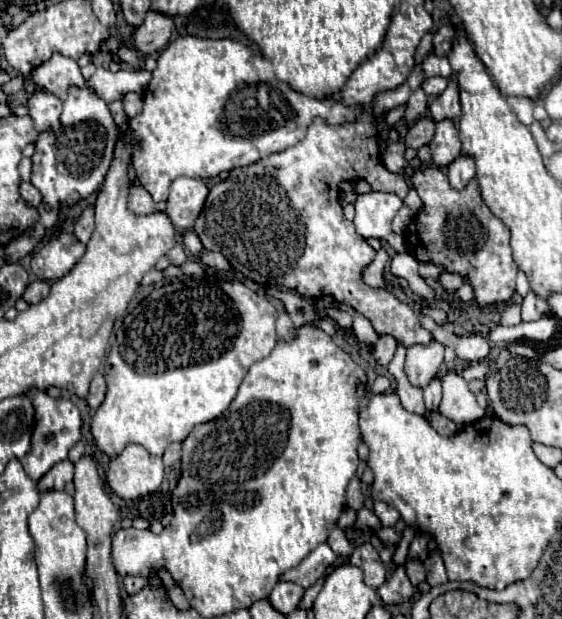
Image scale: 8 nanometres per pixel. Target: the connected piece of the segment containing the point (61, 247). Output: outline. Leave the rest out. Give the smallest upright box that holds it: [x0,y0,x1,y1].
[31,231,85,281]

